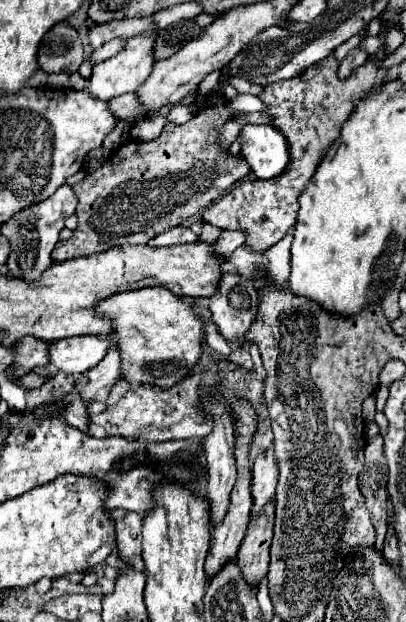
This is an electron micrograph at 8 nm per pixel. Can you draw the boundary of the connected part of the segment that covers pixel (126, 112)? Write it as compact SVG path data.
M127 93L127 95L115 97L115 99L109 101L107 107L119 119L127 119L129 125L133 125L137 119L143 117L143 115L139 115L139 111L143 111L143 107L139 107L139 101L137 101L135 93Z

